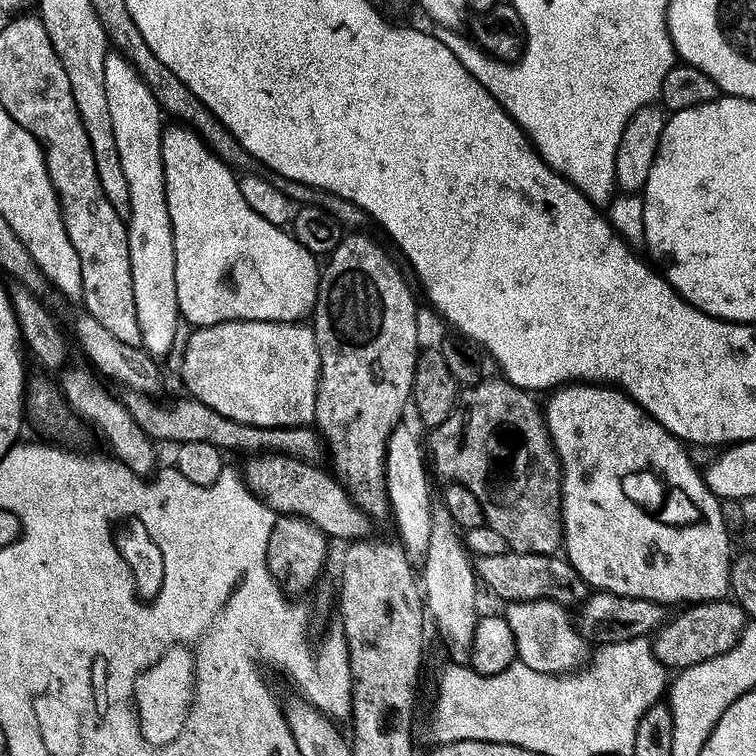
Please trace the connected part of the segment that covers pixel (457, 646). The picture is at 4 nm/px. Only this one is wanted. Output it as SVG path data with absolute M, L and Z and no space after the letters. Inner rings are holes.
M442 502L433 503L431 508L430 541L420 580L425 609L444 636L451 654L449 657L455 663L465 663L471 653L474 628L480 617L477 606L478 577L452 514Z

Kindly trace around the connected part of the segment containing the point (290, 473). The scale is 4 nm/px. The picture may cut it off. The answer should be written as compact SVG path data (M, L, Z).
M265 452L263 454L252 454L247 457L244 464L242 477L244 484L249 491L253 493L262 503L272 509L277 514L286 516L304 516L312 524L316 524L329 538L344 540L343 542L355 542L363 540L369 535L368 524L370 518L348 495L347 489L340 483L335 475L323 472L322 469L316 468L315 463L306 460L296 460L293 456L282 456L278 452Z

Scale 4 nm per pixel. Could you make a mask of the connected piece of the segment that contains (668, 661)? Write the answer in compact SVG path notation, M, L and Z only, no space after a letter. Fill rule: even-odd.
M732 598L690 604L677 612L680 613L677 616L675 613L664 621L661 628L656 629L652 640L654 654L668 670L698 666L698 662L718 658L718 654L726 654L726 650L730 650L740 641L740 635L750 623L750 618L742 610L742 606Z

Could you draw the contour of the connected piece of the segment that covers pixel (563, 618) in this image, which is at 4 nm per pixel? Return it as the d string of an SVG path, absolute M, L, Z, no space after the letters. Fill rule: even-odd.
M514 600L503 609L516 643L516 659L542 674L571 674L589 659L590 644L568 617L569 609L552 600ZM584 660L584 661L583 661Z

